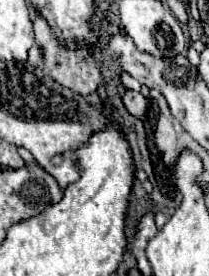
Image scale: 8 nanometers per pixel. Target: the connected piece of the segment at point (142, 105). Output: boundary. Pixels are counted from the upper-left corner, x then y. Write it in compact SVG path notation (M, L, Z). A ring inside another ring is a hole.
M127 91L123 95L123 103L125 103L127 111L131 115L135 115L135 117L143 117L145 111L147 111L147 99L141 93L137 93L137 91Z

